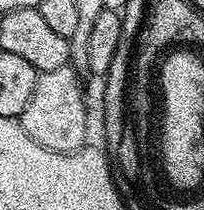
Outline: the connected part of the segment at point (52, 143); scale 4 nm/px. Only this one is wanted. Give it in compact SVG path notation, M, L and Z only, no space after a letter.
M69 64L59 66L59 70L47 70L46 72L37 73L35 90L31 90L31 98L28 100L27 106L23 106L23 114L19 117L23 130L27 134L27 138L31 138L31 142L35 142L39 146L43 146L52 152L79 152L82 148L86 147L87 140L85 140L85 135L88 134L89 128L85 125L85 92L81 89L81 80L77 76L80 76L78 71Z

